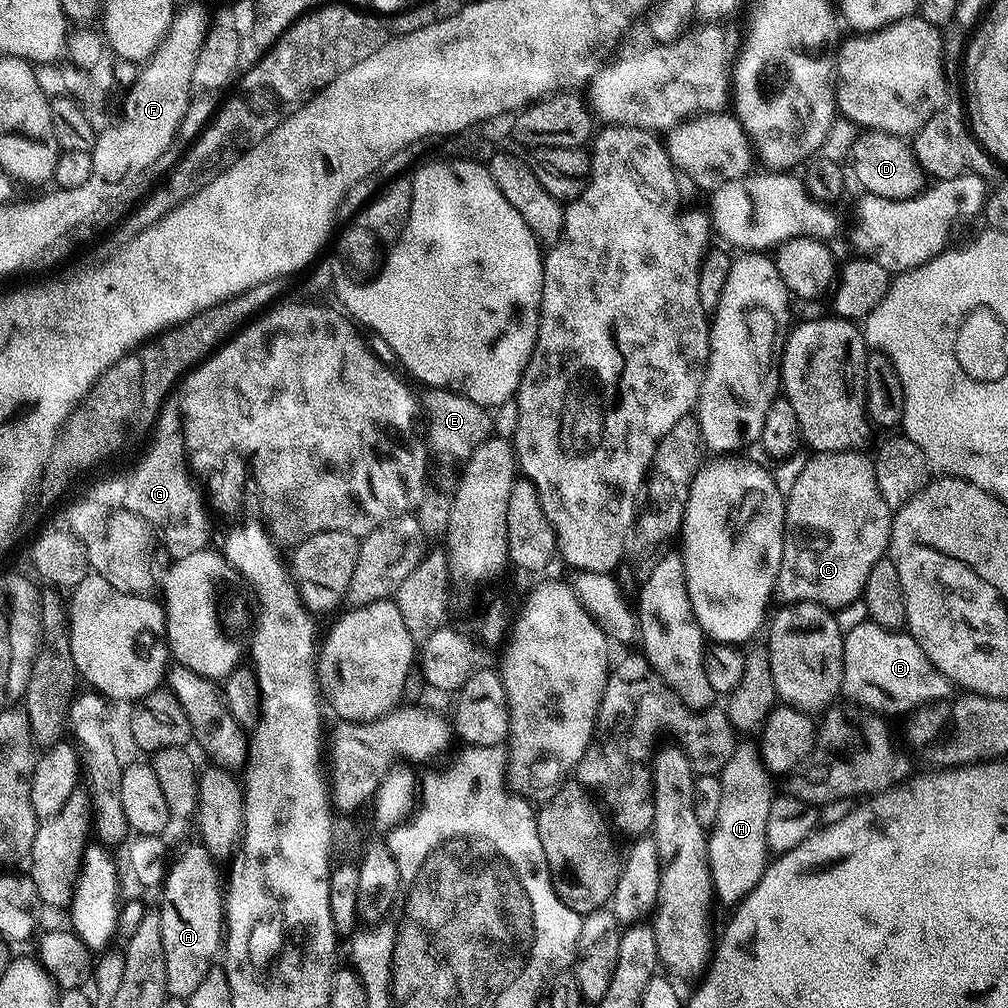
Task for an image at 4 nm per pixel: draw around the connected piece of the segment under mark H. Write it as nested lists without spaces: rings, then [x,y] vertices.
[[[737,743],[730,762],[720,773],[722,802],[718,805],[718,818],[713,822],[708,838],[708,865],[712,887],[717,901],[735,906],[747,896],[762,878],[770,863],[766,842],[766,818],[770,818],[773,773],[769,772],[755,743]]]

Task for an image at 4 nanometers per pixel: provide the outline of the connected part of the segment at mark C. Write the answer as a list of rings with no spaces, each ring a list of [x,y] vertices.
[[[860,450],[850,452],[817,452],[809,455],[804,461],[802,472],[798,474],[798,480],[794,488],[786,495],[784,506],[784,549],[782,550],[782,566],[776,575],[776,592],[784,604],[797,604],[798,602],[814,602],[829,610],[845,608],[850,602],[861,599],[866,586],[866,577],[870,574],[874,562],[885,559],[888,551],[888,539],[892,529],[893,509],[888,507],[886,498],[882,498],[882,490],[878,490],[878,478],[876,466],[871,459],[864,457]]]

